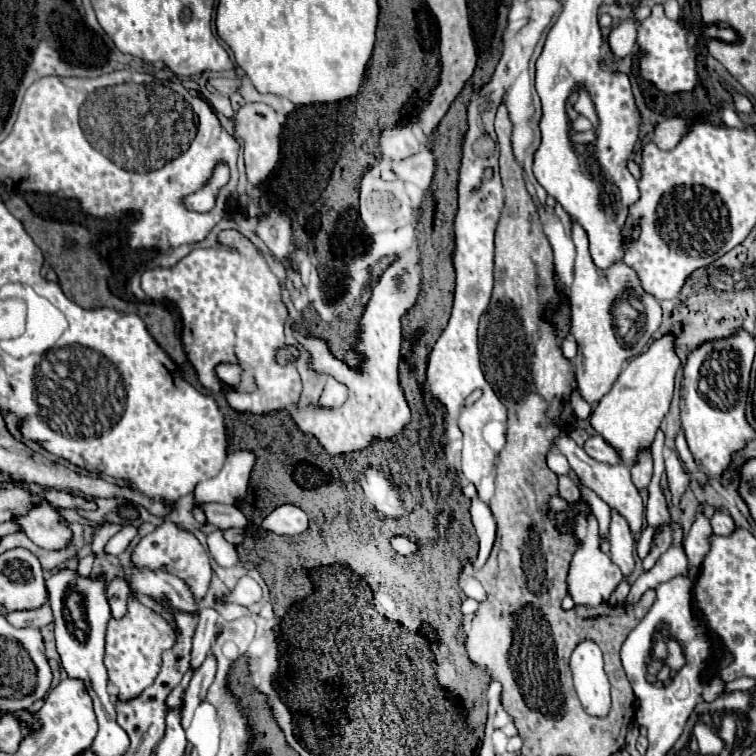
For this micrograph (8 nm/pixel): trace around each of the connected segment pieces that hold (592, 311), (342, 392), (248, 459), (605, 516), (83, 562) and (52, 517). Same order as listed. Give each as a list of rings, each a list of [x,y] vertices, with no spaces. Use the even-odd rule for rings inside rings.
[[[572,223],[572,241],[576,245],[576,263],[574,263],[574,281],[570,285],[570,303],[572,303],[570,333],[578,345],[578,355],[572,365],[574,365],[574,373],[576,373],[576,381],[578,381],[582,397],[588,403],[598,403],[610,391],[614,381],[618,379],[624,361],[636,357],[642,351],[642,347],[648,343],[648,339],[658,331],[658,327],[662,323],[662,307],[650,293],[646,293],[642,289],[636,271],[632,267],[626,267],[626,263],[618,261],[618,263],[612,263],[606,271],[598,269],[590,257],[588,235],[578,223]],[[624,289],[634,289],[636,295],[642,295],[644,319],[646,319],[646,331],[640,337],[640,341],[636,343],[636,347],[632,347],[632,349],[624,349],[620,345],[616,331],[614,331],[612,315],[610,315],[612,303],[622,295]]]
[[[328,379],[324,391],[322,391],[322,397],[320,397],[320,403],[324,407],[340,407],[344,401],[346,401],[346,387],[340,385],[338,381],[334,379]]]
[[[232,451],[226,457],[222,471],[206,481],[200,481],[194,489],[196,503],[236,503],[248,491],[250,471],[254,467],[254,453]]]
[[[570,469],[570,479],[576,483],[576,487],[580,489],[580,495],[584,497],[584,499],[588,499],[588,503],[590,503],[590,507],[592,507],[592,513],[596,515],[596,519],[598,519],[598,523],[600,523],[600,533],[604,535],[604,537],[608,537],[608,525],[610,525],[610,507],[594,493],[594,491],[590,491],[586,485],[582,485],[582,481],[578,479],[578,475]]]
[[[90,551],[84,554],[83,556],[84,557],[80,559],[79,564],[77,566],[77,572],[83,577],[88,577],[90,576],[90,573],[92,571],[93,559],[95,558],[95,553]]]
[[[46,501],[30,507],[26,515],[14,517],[14,523],[24,535],[28,535],[28,539],[48,551],[64,549],[72,541],[70,523],[58,513],[56,507],[50,507],[50,503]]]

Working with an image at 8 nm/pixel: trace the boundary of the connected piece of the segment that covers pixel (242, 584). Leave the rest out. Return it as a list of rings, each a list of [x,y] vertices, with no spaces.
[[[242,577],[238,581],[238,585],[226,597],[220,597],[220,601],[222,603],[238,603],[238,605],[250,607],[256,601],[260,601],[260,597],[262,597],[260,585],[252,577]]]

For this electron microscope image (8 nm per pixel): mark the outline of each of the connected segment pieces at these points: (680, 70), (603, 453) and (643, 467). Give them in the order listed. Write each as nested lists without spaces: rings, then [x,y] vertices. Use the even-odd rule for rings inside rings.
[[[654,5],[652,15],[642,21],[636,43],[638,43],[640,51],[644,51],[638,59],[640,75],[646,81],[650,81],[658,91],[662,91],[662,93],[692,93],[696,89],[696,83],[698,83],[696,61],[686,43],[686,33],[676,21],[672,21],[664,15],[662,5]]]
[[[594,435],[590,437],[586,443],[584,443],[584,451],[596,459],[596,461],[602,461],[602,463],[610,463],[610,465],[616,465],[620,461],[618,453],[600,437],[600,435]]]
[[[650,451],[640,453],[640,461],[630,467],[630,473],[632,473],[632,481],[634,481],[638,491],[648,489],[650,479],[652,479],[652,455],[650,455]]]

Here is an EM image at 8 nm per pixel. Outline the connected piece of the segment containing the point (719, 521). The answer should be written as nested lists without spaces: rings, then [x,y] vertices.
[[[714,513],[714,517],[710,519],[710,523],[714,527],[714,533],[716,535],[722,535],[722,537],[732,535],[736,531],[736,523],[732,521],[732,517],[728,517],[724,513]]]

